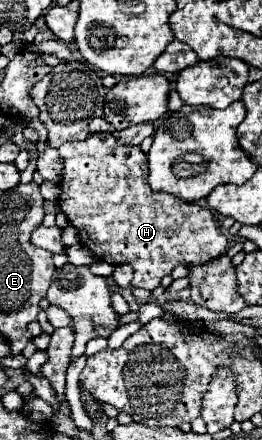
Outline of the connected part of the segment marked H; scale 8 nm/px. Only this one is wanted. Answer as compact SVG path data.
M90 133L88 139L84 141L68 141L68 143L62 143L62 147L58 149L62 161L64 161L64 173L62 173L62 193L60 193L60 199L58 199L58 205L62 209L62 213L68 217L68 221L78 229L78 235L80 235L80 241L82 245L86 245L100 261L106 261L110 265L132 265L134 269L134 281L132 285L134 287L142 287L142 289L154 289L160 285L162 277L168 275L172 271L174 265L192 265L192 263L204 263L204 261L210 261L214 257L220 257L226 249L228 249L228 239L226 235L220 231L220 225L214 217L214 213L208 209L208 207L202 207L198 203L184 203L180 201L178 197L172 197L170 193L160 193L160 191L152 191L148 181L146 181L146 175L148 175L148 157L146 153L138 147L138 145L120 145L116 135L114 133Z

